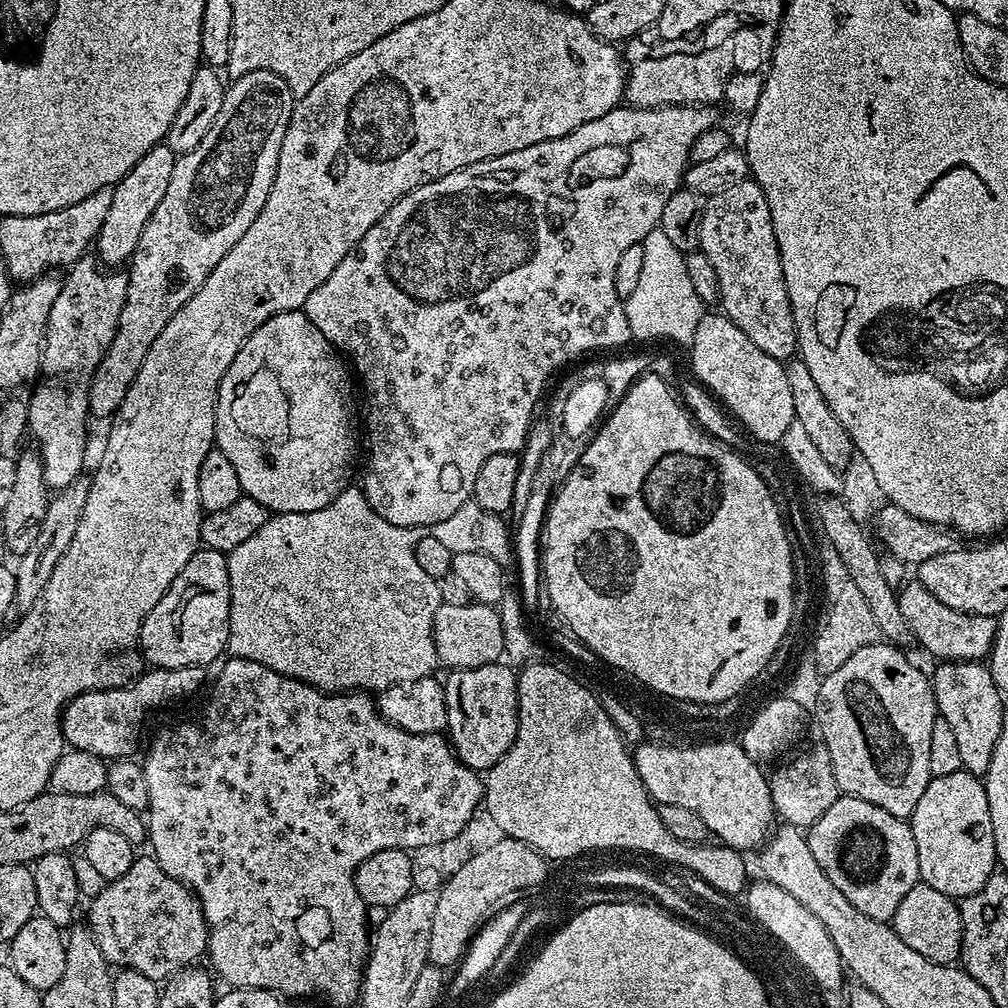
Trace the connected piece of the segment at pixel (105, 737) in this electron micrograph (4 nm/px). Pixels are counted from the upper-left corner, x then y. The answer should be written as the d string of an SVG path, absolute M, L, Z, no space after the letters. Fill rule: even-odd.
M152 668L135 677L123 688L103 688L97 692L84 692L68 701L62 717L65 741L78 750L86 750L105 758L128 758L136 748L136 735L140 723L151 708L188 696L200 688L205 669L198 668Z

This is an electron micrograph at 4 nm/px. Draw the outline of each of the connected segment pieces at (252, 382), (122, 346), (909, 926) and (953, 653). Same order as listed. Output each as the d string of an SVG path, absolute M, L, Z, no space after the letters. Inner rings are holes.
M277 312L271 316L254 334L250 334L248 341L238 350L230 370L220 380L220 393L216 399L216 443L215 447L230 458L234 470L238 474L240 491L245 496L254 498L261 506L268 509L269 513L279 514L281 512L309 512L310 510L322 510L330 502L338 498L343 488L349 487L348 475L352 472L352 455L356 452L356 436L352 433L352 384L348 381L350 368L342 359L341 353L332 347L326 334L310 322L310 318L303 312Z
M270 70L245 71L237 76L240 77L233 84L227 85L222 110L218 110L218 118L214 118L214 126L210 126L206 138L202 138L193 152L185 152L177 159L174 174L170 174L170 186L166 186L162 202L158 202L150 222L146 222L146 230L142 230L142 238L138 238L138 246L130 261L132 269L126 272L128 298L118 318L118 330L90 382L89 413L96 415L97 412L108 418L122 406L126 390L130 390L150 346L154 346L154 338L166 330L166 322L170 322L170 318L174 318L180 307L200 289L214 266L226 258L230 246L250 230L250 222L254 222L262 206L266 206L270 186L276 181L282 138L286 138L288 123L292 120L294 97L288 83Z
M923 882L915 884L910 894L898 902L898 910L892 915L890 923L898 938L902 938L910 950L922 954L922 958L946 965L959 961L962 918L957 901L942 894L942 890L934 890L934 886Z
M908 582L898 592L902 618L911 639L916 639L932 656L944 662L980 662L991 653L996 637L995 616L972 616L950 606L942 606L919 582Z

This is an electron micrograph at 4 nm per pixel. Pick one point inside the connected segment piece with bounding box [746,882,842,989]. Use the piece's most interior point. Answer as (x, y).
(784, 919)

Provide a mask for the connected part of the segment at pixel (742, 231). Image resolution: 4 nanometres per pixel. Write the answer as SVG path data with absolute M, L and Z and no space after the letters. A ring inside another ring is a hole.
M743 180L738 186L730 186L730 190L708 197L706 214L702 214L699 251L710 258L710 266L714 266L714 274L718 274L718 300L720 296L723 315L732 320L734 326L738 326L738 330L742 330L742 334L746 334L746 338L762 350L762 354L770 354L770 358L781 362L791 361L798 352L796 323L790 294L786 290L780 247L774 234L768 199L755 180Z

